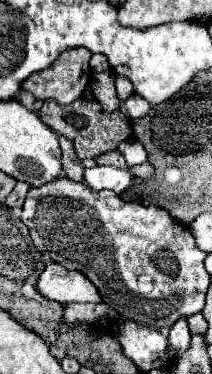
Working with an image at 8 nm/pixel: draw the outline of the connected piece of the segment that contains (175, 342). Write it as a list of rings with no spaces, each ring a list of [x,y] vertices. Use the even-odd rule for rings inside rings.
[[[180,318],[180,320],[170,328],[168,340],[170,340],[170,352],[172,352],[174,358],[182,356],[182,354],[190,348],[190,340],[192,340],[192,336],[190,336],[186,318]]]

